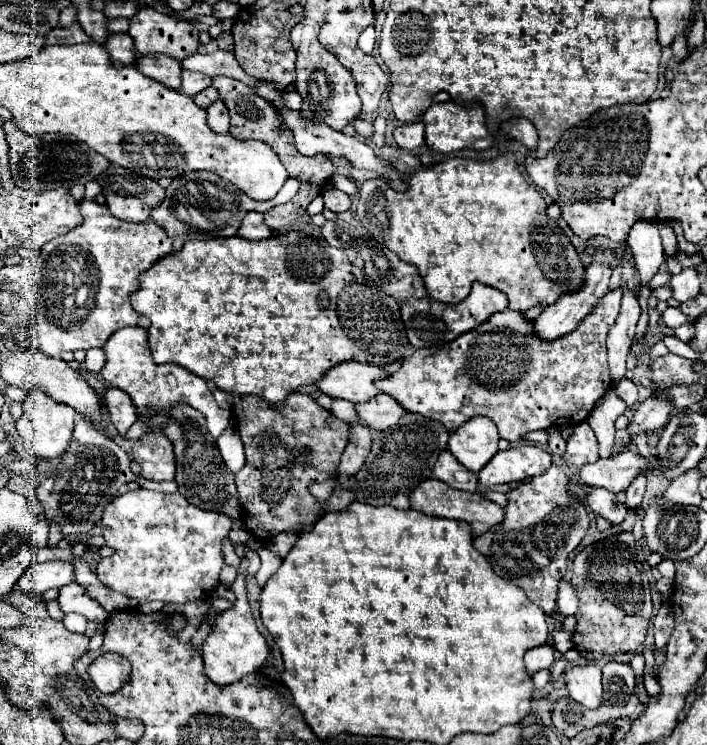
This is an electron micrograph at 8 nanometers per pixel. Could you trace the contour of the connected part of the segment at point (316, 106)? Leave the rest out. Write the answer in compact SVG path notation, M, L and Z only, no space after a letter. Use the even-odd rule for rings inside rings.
M303 18L296 24L290 34L293 46L298 46L296 61L296 91L302 95L302 115L312 119L312 123L326 123L328 127L340 131L360 115L360 97L356 93L356 83L346 67L338 63L320 43L318 33L320 26L312 19Z

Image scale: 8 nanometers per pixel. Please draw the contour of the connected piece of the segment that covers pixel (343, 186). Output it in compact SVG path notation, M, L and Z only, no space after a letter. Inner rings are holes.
M336 173L332 177L331 182L335 188L347 193L349 196L358 192L358 188L354 181L349 180L349 178L345 175Z

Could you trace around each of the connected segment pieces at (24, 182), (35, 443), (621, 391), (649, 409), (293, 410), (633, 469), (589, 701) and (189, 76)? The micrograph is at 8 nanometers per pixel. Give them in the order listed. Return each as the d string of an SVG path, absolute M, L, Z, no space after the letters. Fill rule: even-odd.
M14 121L4 123L6 141L10 147L10 171L18 187L26 189L58 189L74 187L78 183L88 183L108 169L110 161L92 151L86 143L80 143L72 135L38 135L32 137L16 127Z
M30 391L26 395L26 399L22 401L22 407L24 407L24 413L16 421L16 429L18 429L20 437L24 439L26 447L42 459L60 457L68 449L68 443L72 439L72 429L76 423L76 411L72 411L72 407L64 407L64 405L56 403L52 397L48 397L42 391Z
M622 381L622 383L618 383L618 387L616 387L616 395L626 403L626 405L634 405L636 403L636 399L638 399L638 391L636 391L636 385L632 383L632 381Z
M652 395L634 411L634 421L628 425L628 431L630 435L640 435L646 431L654 433L666 425L670 413L672 403L668 403L668 399L656 399L656 395Z
M302 393L288 395L288 399L280 407L264 403L264 399L260 399L258 395L248 395L242 401L238 401L232 411L246 451L246 465L238 471L238 493L246 513L244 523L248 531L262 541L270 541L286 529L316 523L322 509L308 491L308 487L312 483L322 483L336 473L340 455L348 445L348 423L336 419L330 411L318 407L310 395Z
M622 451L608 459L598 459L596 463L584 465L580 469L580 477L588 485L620 493L626 491L640 473L648 473L648 469L650 461L646 457L634 451Z
M596 665L568 667L564 671L564 681L570 697L590 709L600 707L602 701L602 671Z
M182 71L182 93L184 95L190 95L190 97L194 97L196 93L200 93L200 91L204 91L206 87L210 87L212 85L212 79L208 77L208 75L204 75L204 73L194 73L194 71Z

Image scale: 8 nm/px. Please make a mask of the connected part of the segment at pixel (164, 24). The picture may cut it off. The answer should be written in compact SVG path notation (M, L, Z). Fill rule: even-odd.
M144 7L130 19L128 33L142 57L162 53L182 61L188 55L194 55L200 45L198 29L192 23L176 23L172 17L158 13L152 7Z

